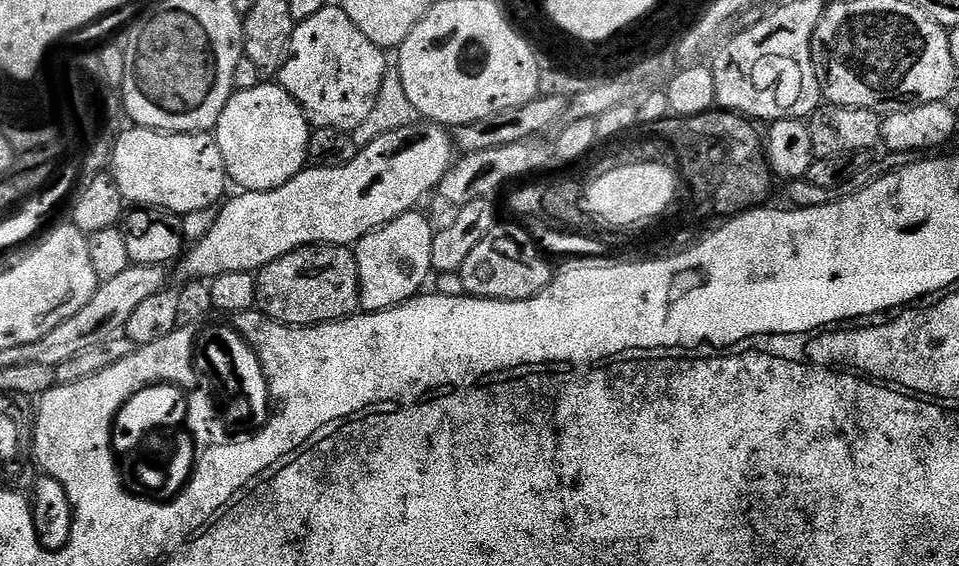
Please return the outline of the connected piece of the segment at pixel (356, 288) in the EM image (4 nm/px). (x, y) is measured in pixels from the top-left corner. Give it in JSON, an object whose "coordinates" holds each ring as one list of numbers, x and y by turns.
{"coordinates":[[321,244,310,248,299,248,297,252,286,254,265,268,256,276,258,308,270,320,280,324,290,324,293,328,307,328,313,324,330,324,337,320,347,320,357,315,360,308,362,289,360,275,353,249,348,246]]}

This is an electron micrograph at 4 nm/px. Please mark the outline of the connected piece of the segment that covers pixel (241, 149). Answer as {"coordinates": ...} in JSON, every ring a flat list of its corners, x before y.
{"coordinates":[[262,82,233,93,224,100,224,109,215,117,214,129,229,181,241,184,239,187,249,192,269,192,286,186,309,163,310,121,303,108,276,82]]}

